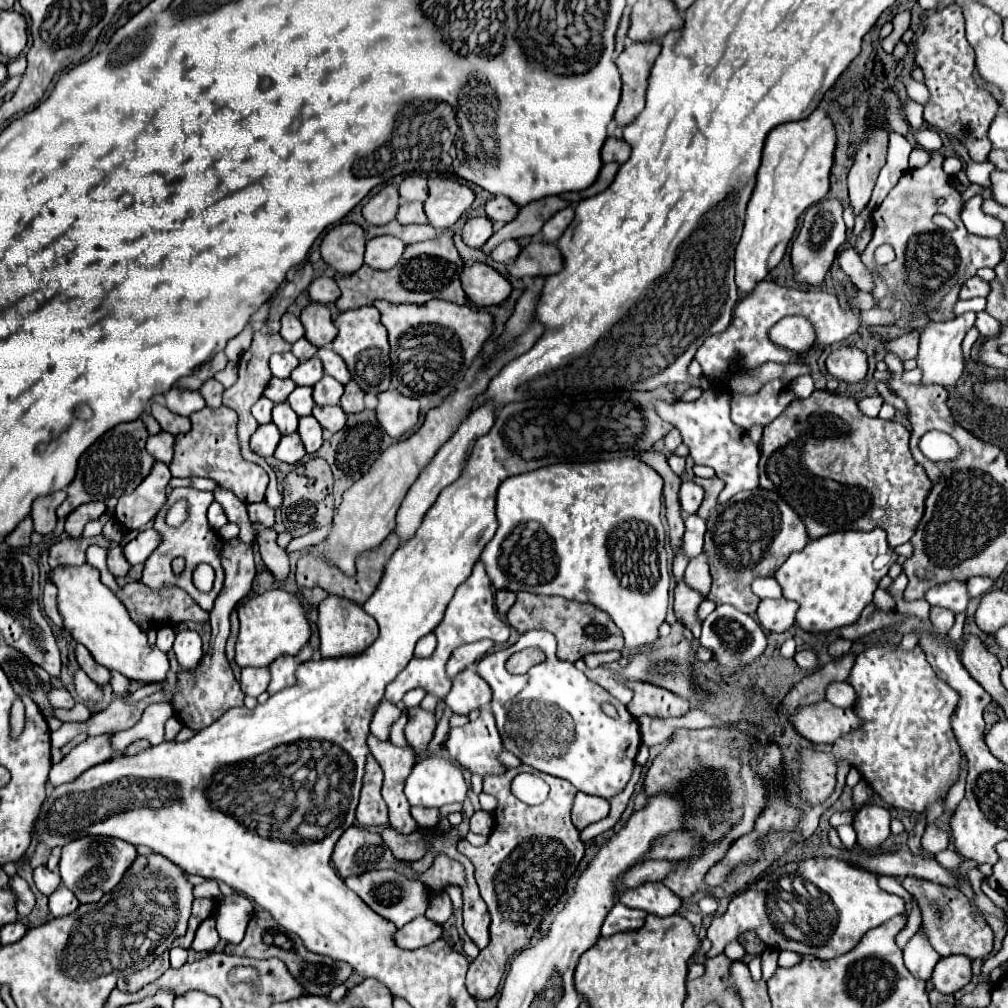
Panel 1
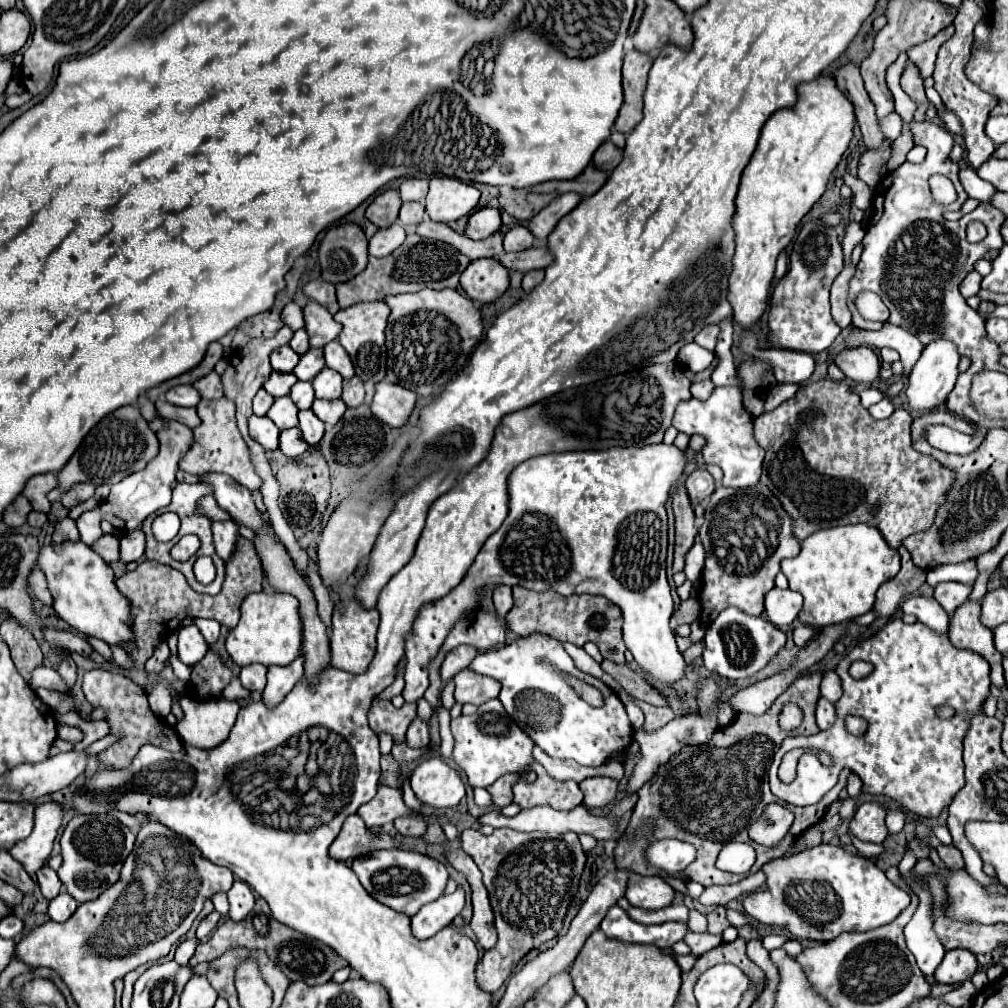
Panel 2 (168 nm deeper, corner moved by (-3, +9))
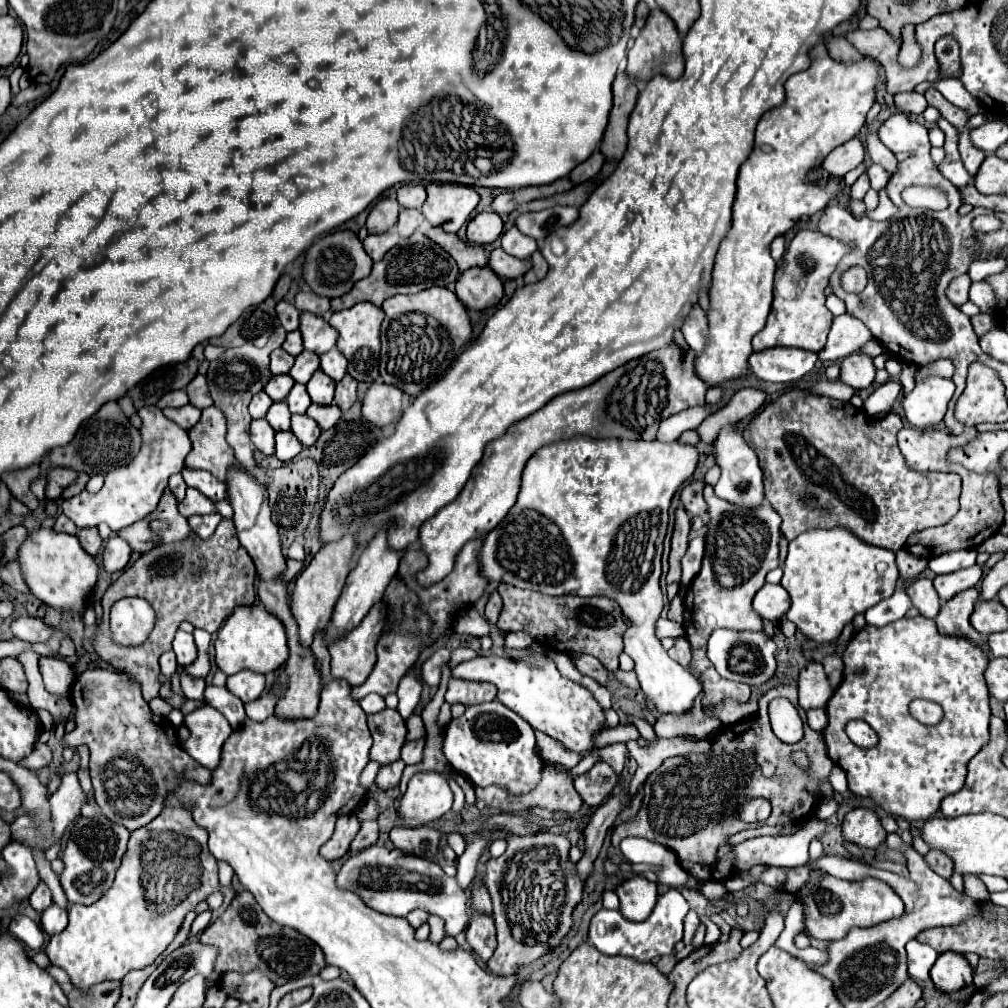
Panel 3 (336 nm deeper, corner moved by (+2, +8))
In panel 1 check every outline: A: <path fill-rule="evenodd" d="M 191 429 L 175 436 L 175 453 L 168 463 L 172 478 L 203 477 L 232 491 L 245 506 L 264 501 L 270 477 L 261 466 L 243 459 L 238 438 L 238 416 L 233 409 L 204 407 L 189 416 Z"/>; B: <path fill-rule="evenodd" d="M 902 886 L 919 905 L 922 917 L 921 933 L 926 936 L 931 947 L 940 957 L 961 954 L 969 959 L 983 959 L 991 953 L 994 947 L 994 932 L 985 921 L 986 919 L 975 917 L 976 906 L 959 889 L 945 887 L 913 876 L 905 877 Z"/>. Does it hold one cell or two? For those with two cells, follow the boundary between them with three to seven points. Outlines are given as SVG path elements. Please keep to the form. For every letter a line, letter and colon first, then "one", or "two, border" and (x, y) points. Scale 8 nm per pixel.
A: one
B: one

